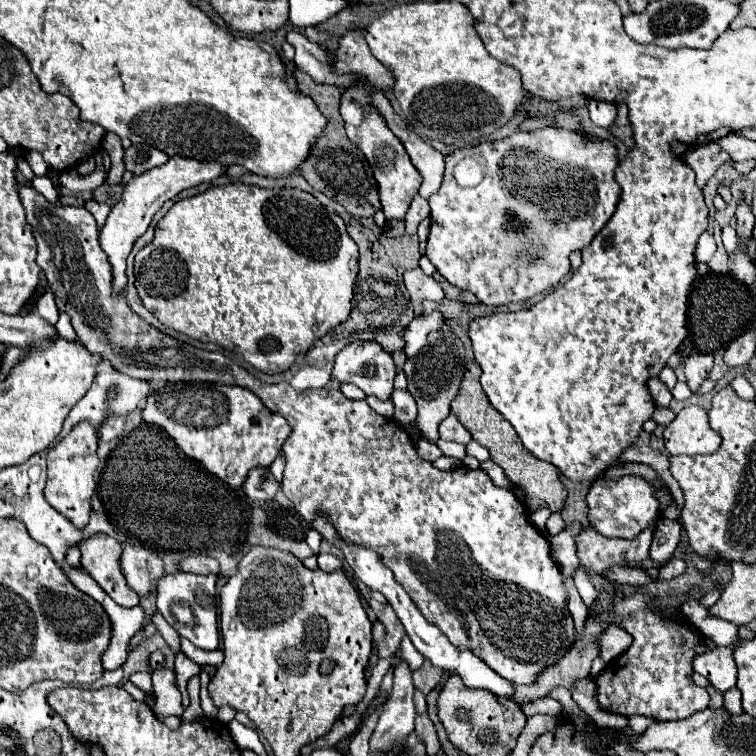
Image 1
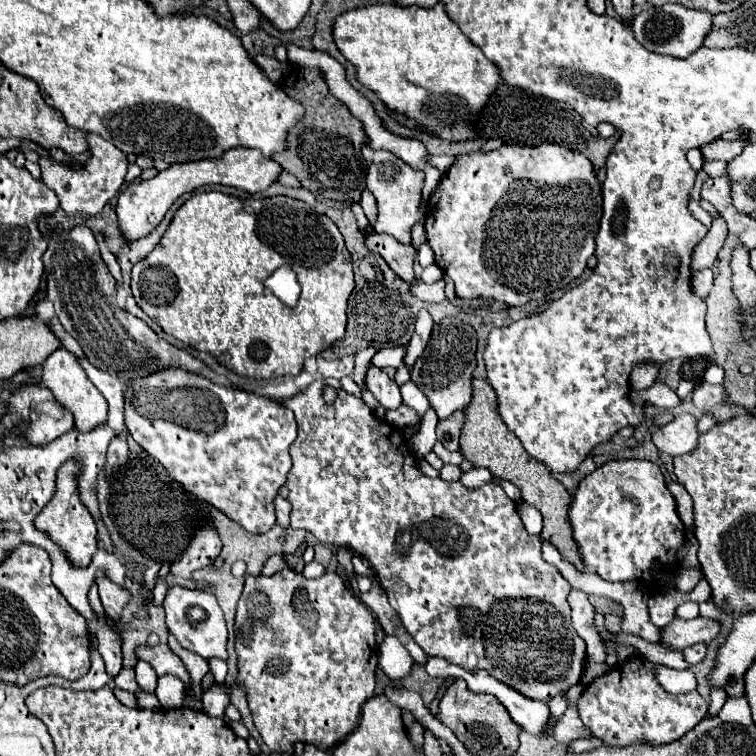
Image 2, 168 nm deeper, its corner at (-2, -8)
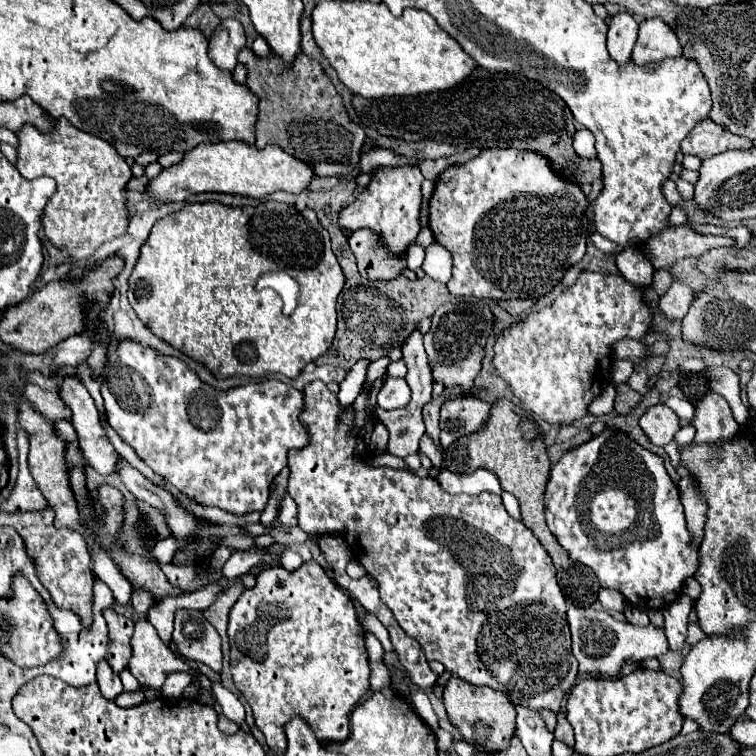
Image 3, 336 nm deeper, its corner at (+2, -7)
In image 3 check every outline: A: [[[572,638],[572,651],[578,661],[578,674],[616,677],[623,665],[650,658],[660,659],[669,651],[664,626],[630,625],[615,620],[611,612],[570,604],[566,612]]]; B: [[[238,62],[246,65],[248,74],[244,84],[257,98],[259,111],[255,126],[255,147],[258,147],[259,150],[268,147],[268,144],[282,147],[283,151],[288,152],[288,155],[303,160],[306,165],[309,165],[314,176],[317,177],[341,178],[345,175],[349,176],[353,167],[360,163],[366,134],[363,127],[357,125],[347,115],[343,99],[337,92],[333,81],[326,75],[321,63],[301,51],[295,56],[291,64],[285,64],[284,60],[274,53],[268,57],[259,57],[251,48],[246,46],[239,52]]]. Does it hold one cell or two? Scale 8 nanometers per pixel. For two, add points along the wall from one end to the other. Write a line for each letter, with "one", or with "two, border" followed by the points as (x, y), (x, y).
A: one
B: one

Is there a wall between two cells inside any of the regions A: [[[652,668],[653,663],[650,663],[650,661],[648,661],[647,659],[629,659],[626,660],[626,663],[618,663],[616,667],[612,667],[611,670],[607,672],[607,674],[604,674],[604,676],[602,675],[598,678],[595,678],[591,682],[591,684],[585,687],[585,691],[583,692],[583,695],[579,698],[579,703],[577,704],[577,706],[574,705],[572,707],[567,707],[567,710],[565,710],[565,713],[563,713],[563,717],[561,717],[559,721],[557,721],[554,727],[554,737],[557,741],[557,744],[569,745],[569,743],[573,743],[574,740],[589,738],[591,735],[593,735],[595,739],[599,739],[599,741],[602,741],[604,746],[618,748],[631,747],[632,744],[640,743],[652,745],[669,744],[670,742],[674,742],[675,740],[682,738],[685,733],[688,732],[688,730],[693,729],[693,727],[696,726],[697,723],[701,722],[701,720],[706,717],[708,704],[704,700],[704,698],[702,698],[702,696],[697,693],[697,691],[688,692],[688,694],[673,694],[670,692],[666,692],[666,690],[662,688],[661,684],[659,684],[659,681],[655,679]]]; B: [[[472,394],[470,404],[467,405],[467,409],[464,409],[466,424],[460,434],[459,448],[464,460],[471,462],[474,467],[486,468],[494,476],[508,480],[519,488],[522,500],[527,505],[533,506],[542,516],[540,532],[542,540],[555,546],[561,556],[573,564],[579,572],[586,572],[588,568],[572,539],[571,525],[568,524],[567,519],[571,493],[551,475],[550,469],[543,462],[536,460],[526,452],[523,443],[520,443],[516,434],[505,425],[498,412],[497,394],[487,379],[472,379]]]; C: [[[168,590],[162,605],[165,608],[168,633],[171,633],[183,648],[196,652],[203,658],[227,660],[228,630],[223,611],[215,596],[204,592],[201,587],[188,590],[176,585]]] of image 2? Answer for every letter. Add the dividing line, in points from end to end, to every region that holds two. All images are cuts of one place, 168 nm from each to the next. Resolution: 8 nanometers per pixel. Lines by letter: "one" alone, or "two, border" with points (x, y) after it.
A: two, border (576, 706), (578, 718), (591, 734)
B: one
C: one

